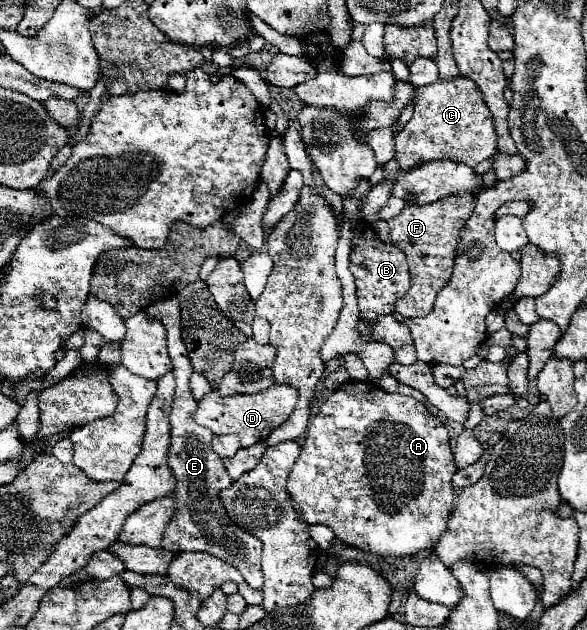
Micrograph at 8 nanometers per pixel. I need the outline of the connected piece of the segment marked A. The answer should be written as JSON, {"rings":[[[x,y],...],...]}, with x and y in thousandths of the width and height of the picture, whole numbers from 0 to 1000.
{"rings":[[[591,605],[550,633],[540,656],[526,665],[523,697],[492,751],[489,779],[513,805],[523,830],[564,837],[581,859],[622,878],[687,884],[741,868],[751,846],[758,846],[772,802],[768,757],[775,748],[761,681],[721,640],[704,630],[659,624],[635,608]]]}

